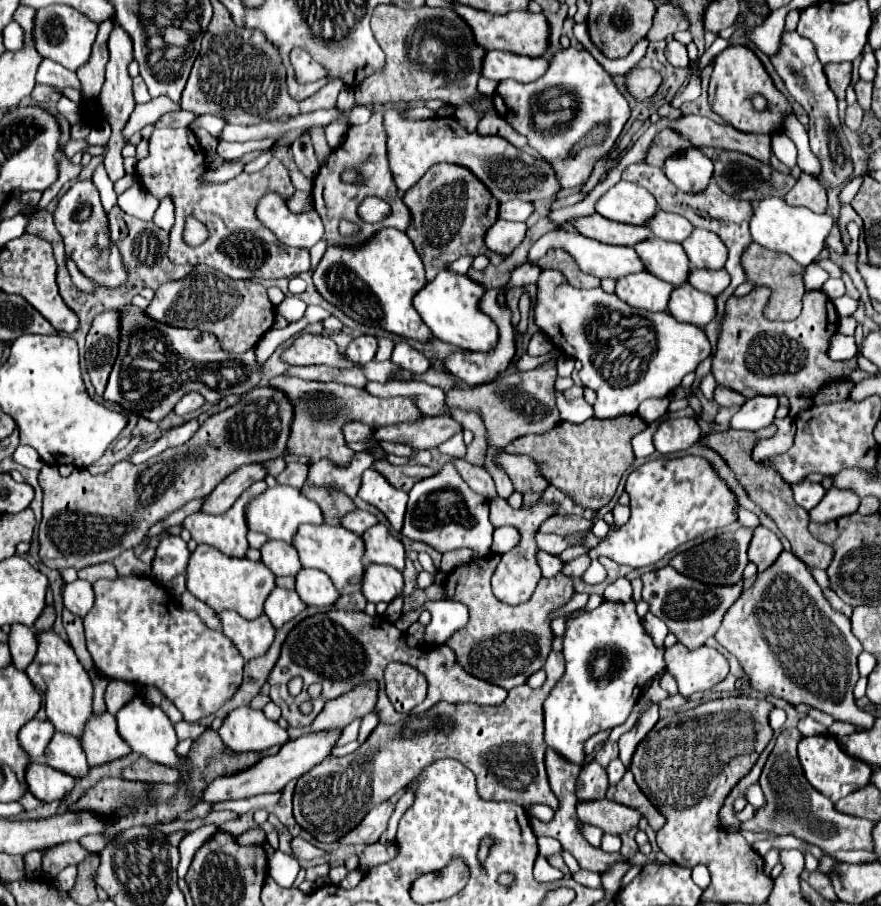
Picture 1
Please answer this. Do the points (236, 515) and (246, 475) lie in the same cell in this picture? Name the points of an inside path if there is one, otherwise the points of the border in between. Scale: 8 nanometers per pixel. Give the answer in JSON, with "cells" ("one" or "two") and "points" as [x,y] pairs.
{"cells":"two","points":[[201,512],[219,515],[230,510],[231,506],[237,501],[237,498],[253,482],[264,480]]}

